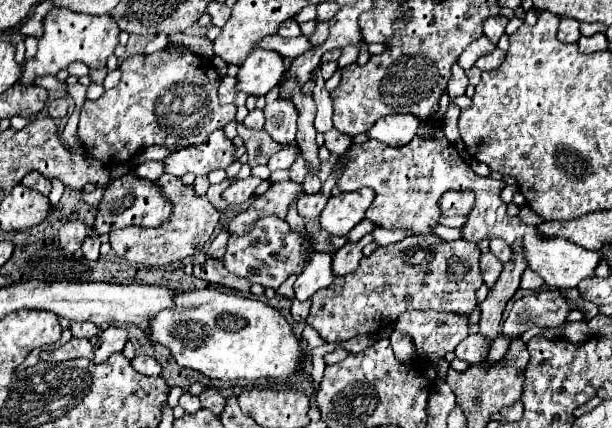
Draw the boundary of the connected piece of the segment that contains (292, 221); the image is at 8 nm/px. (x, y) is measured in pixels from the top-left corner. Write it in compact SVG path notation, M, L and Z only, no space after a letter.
M292 202L285 220L290 225L292 231L303 236L307 234L304 219L298 214L296 202Z

